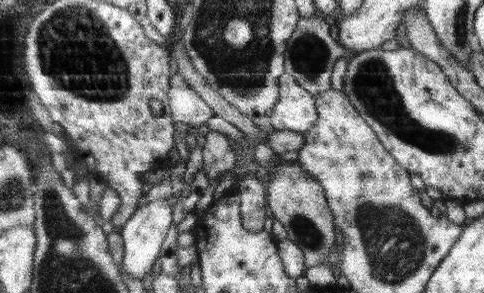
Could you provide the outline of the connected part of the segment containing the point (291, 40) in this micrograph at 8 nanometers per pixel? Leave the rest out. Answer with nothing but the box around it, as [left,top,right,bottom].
[283,16,355,97]

